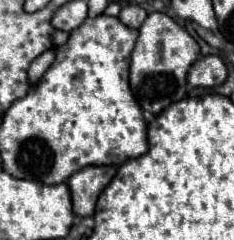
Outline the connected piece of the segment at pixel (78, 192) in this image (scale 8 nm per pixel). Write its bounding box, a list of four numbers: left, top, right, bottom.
[67,165,115,215]

